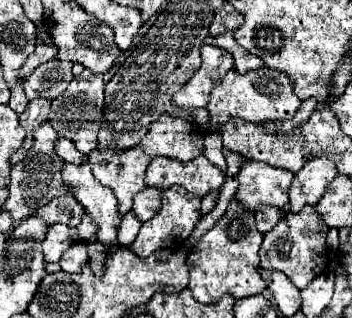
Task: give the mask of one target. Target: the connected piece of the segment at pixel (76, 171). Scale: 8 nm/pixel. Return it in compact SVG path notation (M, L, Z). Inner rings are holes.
M87 156L81 164L63 164L63 184L71 188L75 200L93 218L97 226L97 242L105 246L117 246L117 230L121 224L117 198L109 188L95 180Z

